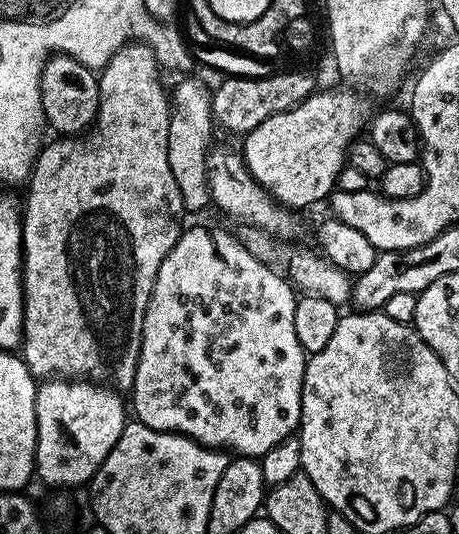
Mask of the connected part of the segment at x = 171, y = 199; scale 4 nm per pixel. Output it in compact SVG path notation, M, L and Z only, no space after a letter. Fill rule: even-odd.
M141 42L123 44L116 54L112 54L112 58L98 76L98 118L92 125L93 131L81 138L54 138L58 140L52 141L50 145L47 143L34 157L34 166L30 169L30 178L25 185L26 205L23 203L20 208L24 300L20 355L36 378L81 378L95 384L107 385L122 394L129 393L134 387L142 345L144 314L154 289L156 274L160 270L160 262L164 262L168 250L176 246L178 235L184 231L180 186L176 184L169 166L168 126L172 104L168 99L167 89L166 92L162 89L162 80L158 77L158 72L160 73L160 65L151 48Z

